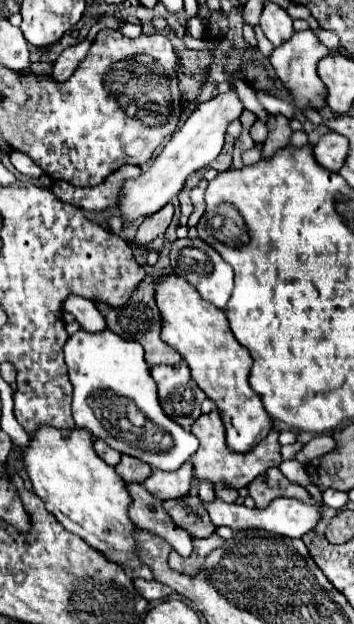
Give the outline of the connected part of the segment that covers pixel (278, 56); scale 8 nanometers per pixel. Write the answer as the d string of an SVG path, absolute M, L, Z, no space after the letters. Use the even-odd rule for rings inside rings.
M295 32L291 36L291 40L287 40L287 44L281 44L279 48L275 48L269 56L271 66L275 68L275 76L281 80L281 84L291 92L293 100L297 102L299 108L305 106L313 106L313 108L321 108L325 102L325 88L323 82L317 76L317 62L327 56L329 50L319 42L319 38L311 32Z

